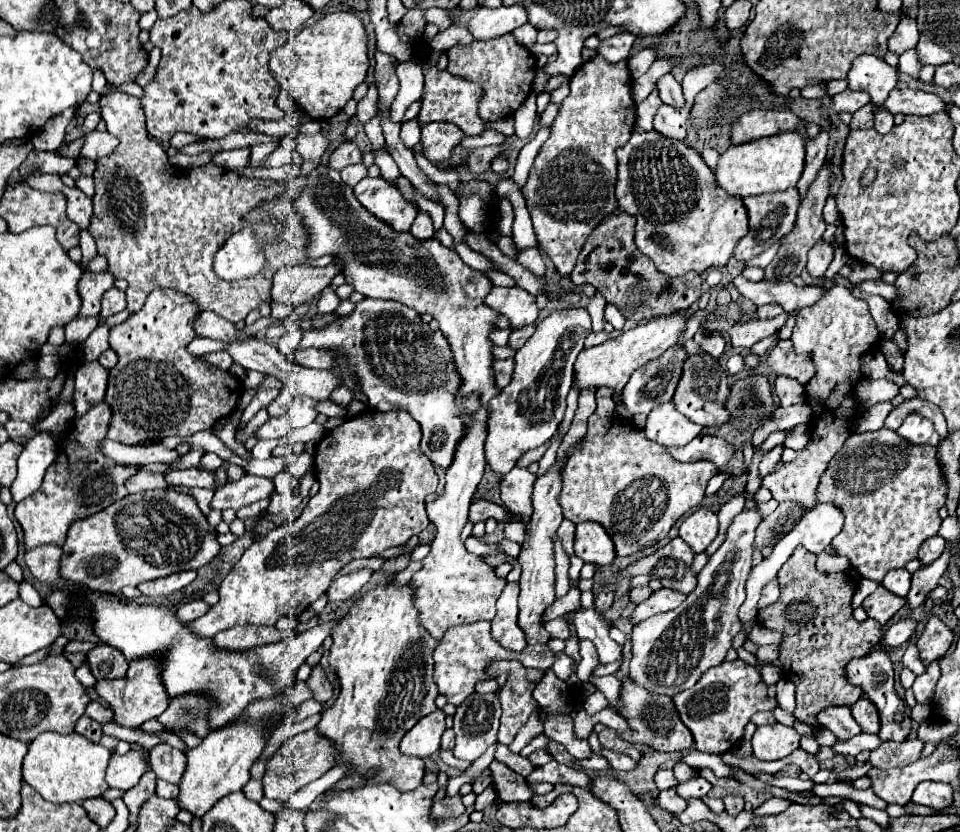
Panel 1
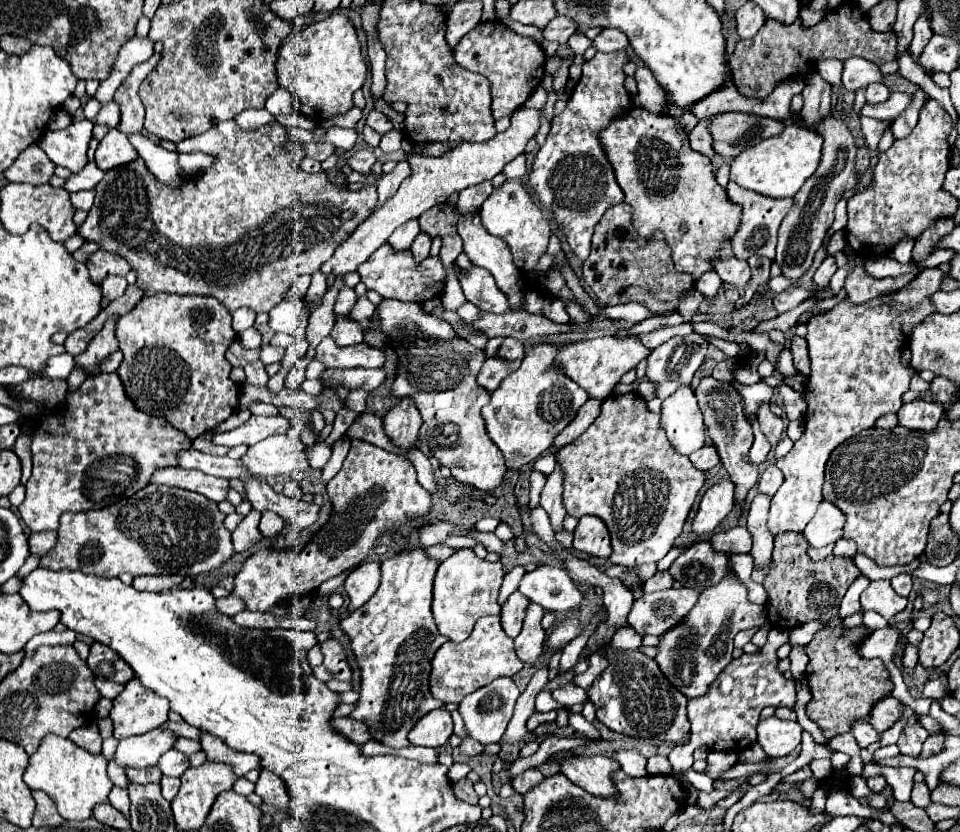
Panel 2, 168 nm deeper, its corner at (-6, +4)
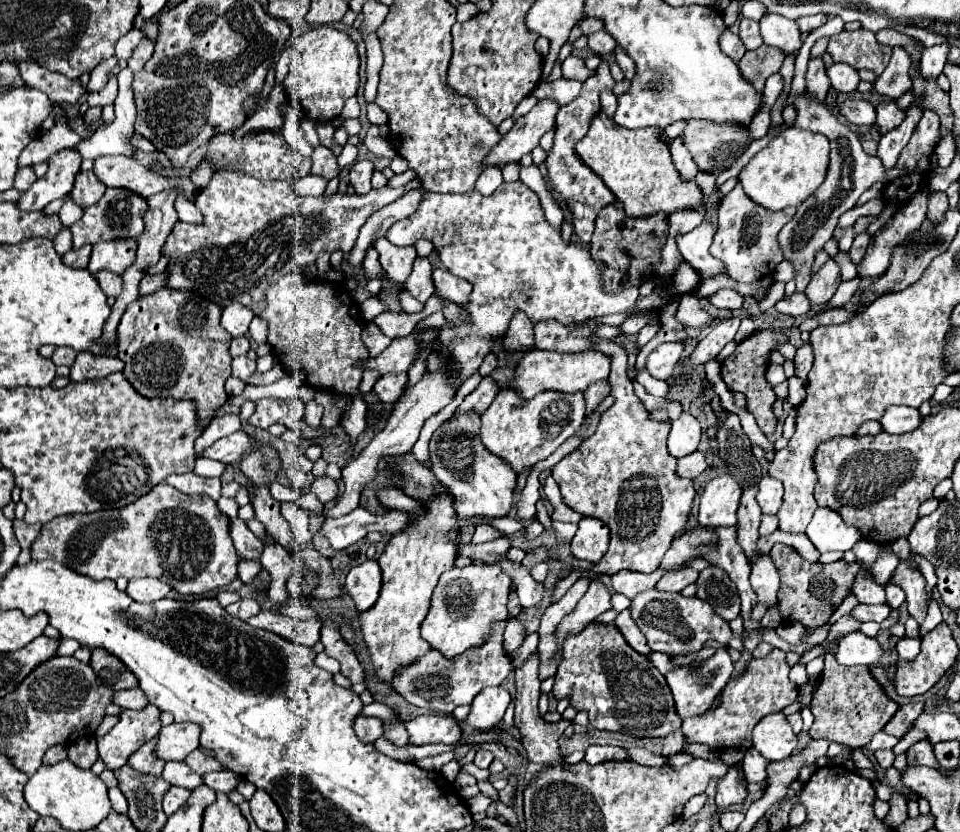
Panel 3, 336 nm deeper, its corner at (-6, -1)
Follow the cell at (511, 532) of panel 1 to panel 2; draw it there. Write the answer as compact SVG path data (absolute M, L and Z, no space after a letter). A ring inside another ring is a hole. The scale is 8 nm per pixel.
M514 591L508 601L502 605L502 629L506 631L508 637L516 639L520 629L522 629L522 621L524 621L524 611L526 611L526 605L530 601L520 593L520 591Z

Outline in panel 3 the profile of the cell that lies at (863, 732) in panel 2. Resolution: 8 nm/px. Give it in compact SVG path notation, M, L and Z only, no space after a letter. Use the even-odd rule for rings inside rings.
M880 730L878 734L874 734L874 738L872 738L872 742L868 744L868 748L870 748L870 750L878 750L878 748L894 748L898 742L900 742L900 738L890 736L890 734L886 734L886 732Z

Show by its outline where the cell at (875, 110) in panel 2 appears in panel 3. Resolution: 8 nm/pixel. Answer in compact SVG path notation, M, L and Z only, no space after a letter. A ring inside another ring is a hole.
M856 98L844 100L840 106L840 114L856 126L862 126L862 124L870 126L870 124L874 124L874 118L876 118L874 106L866 100L856 100Z

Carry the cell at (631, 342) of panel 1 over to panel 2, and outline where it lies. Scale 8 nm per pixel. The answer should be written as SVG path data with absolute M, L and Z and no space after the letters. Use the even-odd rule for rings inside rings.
M632 335L632 337L596 337L590 341L578 341L578 343L570 343L566 345L558 357L556 363L564 367L564 373L574 379L590 397L604 401L612 389L616 387L616 383L620 381L620 377L624 373L628 373L630 369L634 369L640 361L644 361L650 355L650 349L646 345L642 345L640 337Z

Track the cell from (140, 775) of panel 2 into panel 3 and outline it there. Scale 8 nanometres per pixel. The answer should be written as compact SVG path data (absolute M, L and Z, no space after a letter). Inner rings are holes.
M158 736L152 738L152 740L148 740L140 750L136 750L136 752L130 756L128 764L134 766L136 770L144 772L144 774L160 776L160 774L162 774L162 768L164 768L164 760L160 760L160 758L154 756L154 746L156 746L156 742L158 742Z

